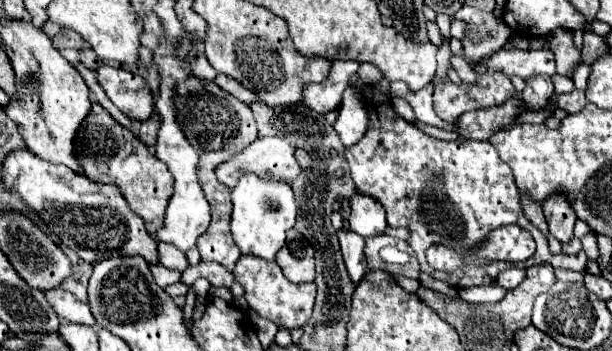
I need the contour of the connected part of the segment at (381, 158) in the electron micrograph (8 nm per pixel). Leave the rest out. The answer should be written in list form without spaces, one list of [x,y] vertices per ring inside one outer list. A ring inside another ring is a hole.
[[[367,102],[365,108],[369,114],[367,132],[355,146],[345,148],[345,160],[349,162],[351,178],[359,192],[371,194],[383,204],[389,226],[393,228],[409,226],[407,244],[413,248],[423,272],[455,288],[471,286],[473,276],[485,276],[489,282],[493,282],[501,270],[513,264],[489,262],[487,266],[461,268],[461,270],[455,270],[453,274],[445,274],[445,272],[433,270],[427,264],[425,252],[429,246],[435,246],[435,244],[447,246],[451,250],[467,252],[483,244],[483,240],[487,240],[487,234],[491,230],[497,230],[499,226],[505,226],[505,224],[517,224],[529,230],[537,242],[535,254],[523,262],[517,262],[519,266],[529,268],[529,266],[549,262],[551,266],[561,266],[569,270],[585,268],[585,262],[587,262],[585,252],[579,252],[575,256],[569,256],[563,252],[551,254],[547,238],[539,232],[537,226],[533,226],[525,218],[521,210],[511,168],[503,164],[497,150],[489,142],[437,140],[421,132],[415,124],[403,120],[393,110],[391,104]],[[431,178],[439,178],[441,186],[427,186],[427,180]]]

